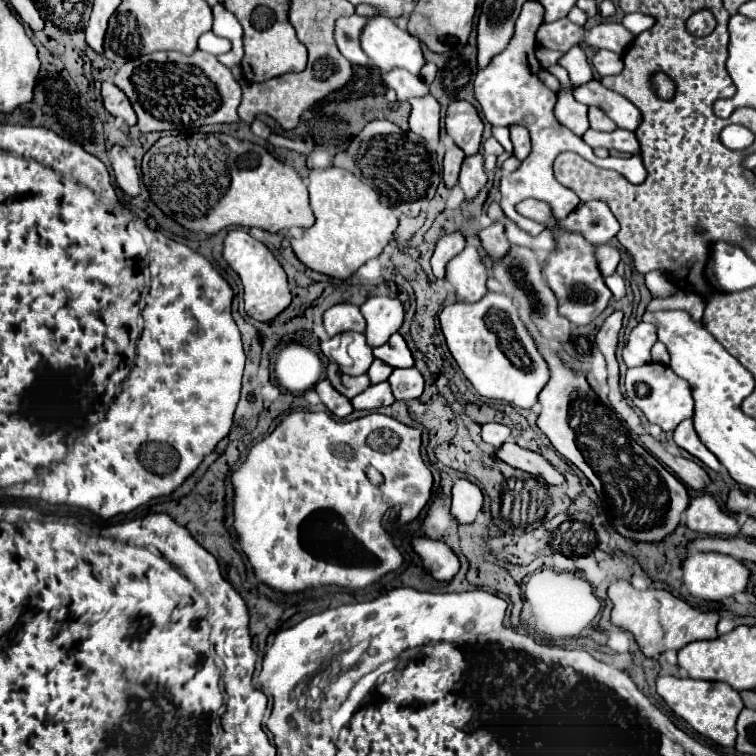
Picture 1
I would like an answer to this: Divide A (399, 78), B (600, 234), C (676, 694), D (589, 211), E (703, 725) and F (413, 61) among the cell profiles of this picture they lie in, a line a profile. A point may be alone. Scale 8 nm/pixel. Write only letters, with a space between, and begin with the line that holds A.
A
B D
C E
F

